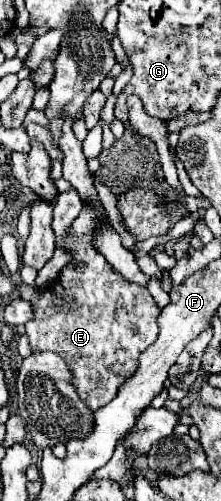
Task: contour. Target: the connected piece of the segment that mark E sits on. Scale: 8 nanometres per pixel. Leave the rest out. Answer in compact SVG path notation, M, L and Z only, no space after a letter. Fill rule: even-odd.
M92 205L92 213L84 207L76 223L72 223L72 235L64 239L64 249L72 251L74 261L64 267L58 283L42 289L40 295L34 295L24 283L18 284L21 298L34 307L34 319L26 323L32 351L58 353L72 371L78 395L92 411L116 397L116 383L132 377L138 367L138 355L158 337L156 319L160 315L150 291L112 271L108 261L88 243L88 227L92 227L92 219L100 219L100 211L102 205ZM76 263L82 263L82 269L74 269Z

